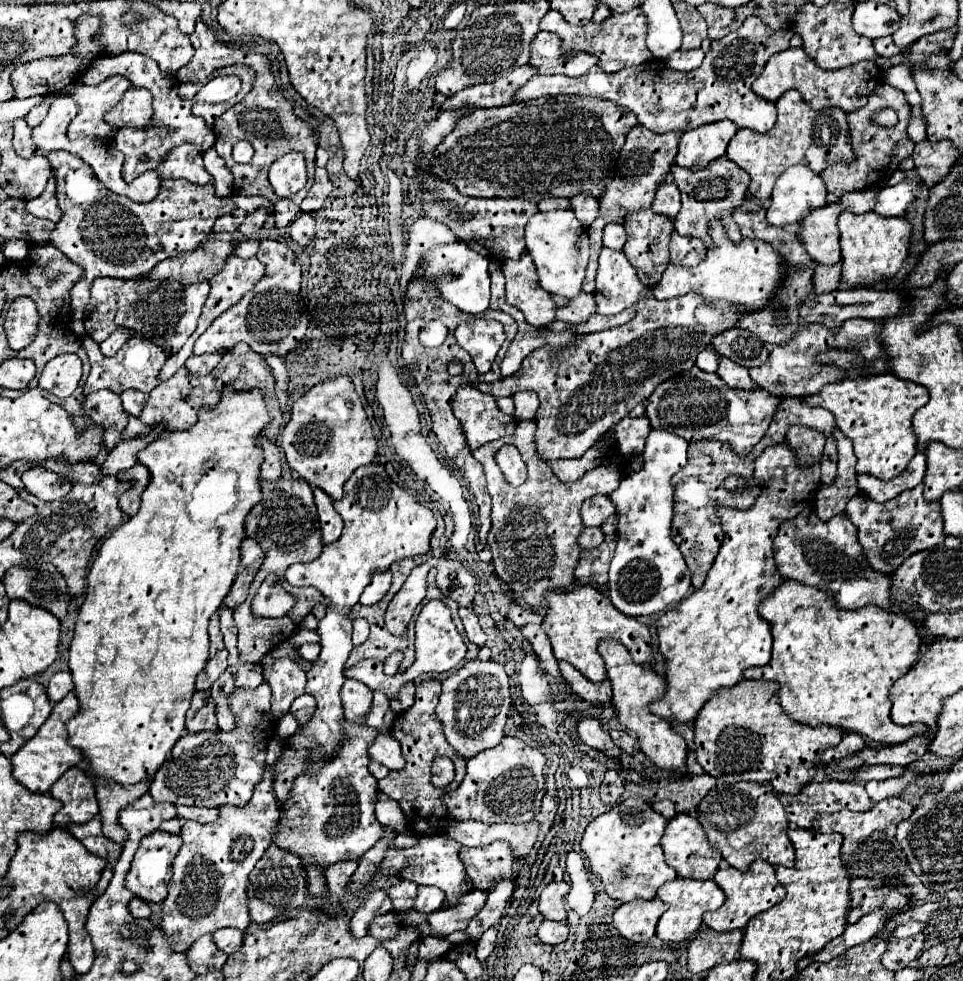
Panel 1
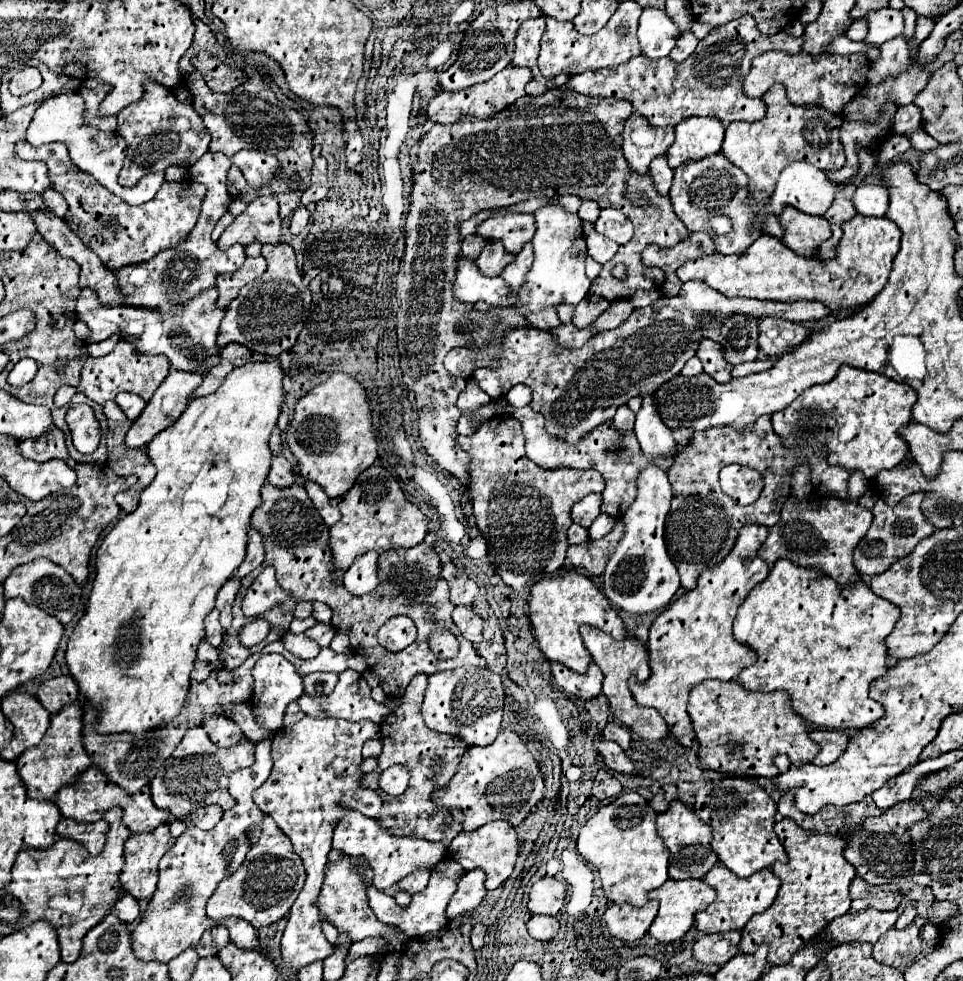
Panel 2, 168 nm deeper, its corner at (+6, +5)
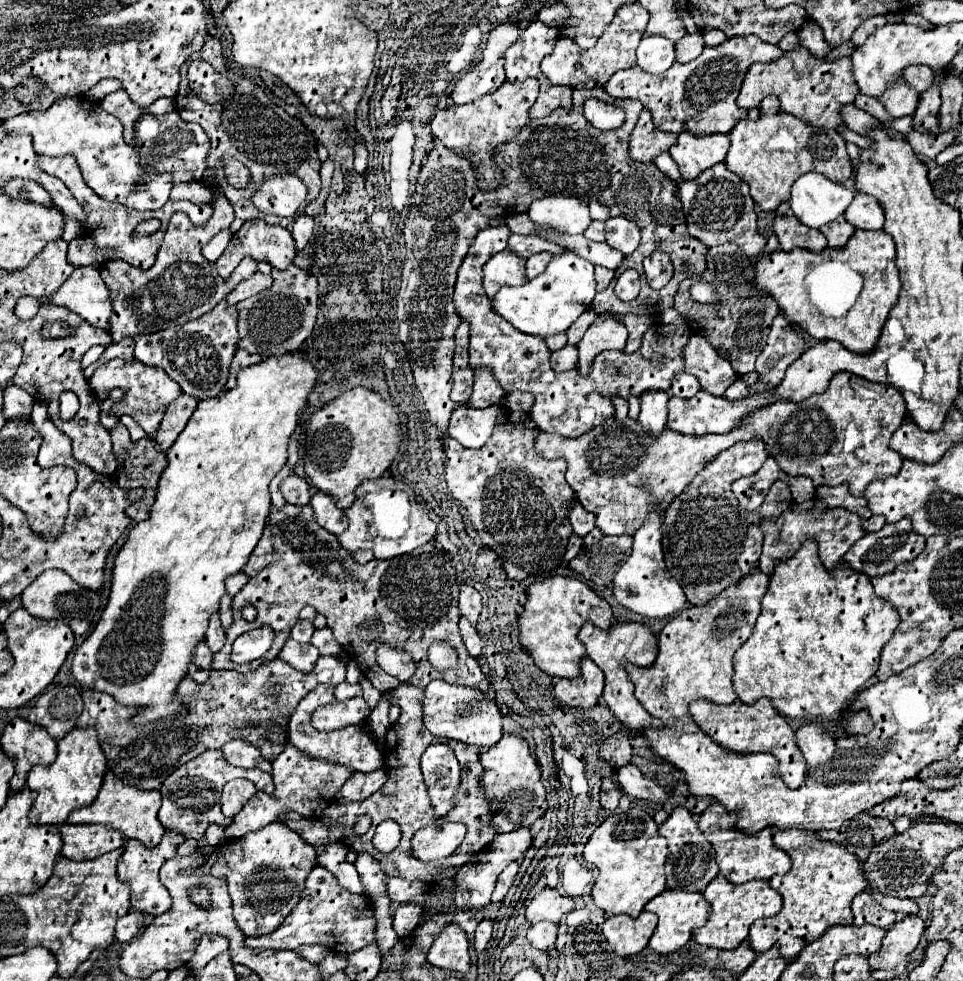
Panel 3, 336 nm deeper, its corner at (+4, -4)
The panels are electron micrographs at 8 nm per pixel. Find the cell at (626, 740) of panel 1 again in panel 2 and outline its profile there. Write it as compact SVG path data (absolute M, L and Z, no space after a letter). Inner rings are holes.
M609 722L609 724L605 726L605 730L603 730L603 738L605 738L605 740L613 740L613 742L617 742L623 750L627 750L629 744L631 744L631 734L629 734L629 730L623 728L623 726L619 726L617 722Z

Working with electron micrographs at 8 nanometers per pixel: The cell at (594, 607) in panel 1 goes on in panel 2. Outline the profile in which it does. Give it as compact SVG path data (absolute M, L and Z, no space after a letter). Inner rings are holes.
M563 572L563 574L551 574L543 576L533 588L529 598L529 622L533 636L539 644L541 654L549 662L561 662L563 666L585 674L591 654L581 644L579 626L591 624L597 628L603 628L609 636L615 640L623 640L627 636L627 628L619 614L609 606L609 600L605 594L583 574L579 572Z

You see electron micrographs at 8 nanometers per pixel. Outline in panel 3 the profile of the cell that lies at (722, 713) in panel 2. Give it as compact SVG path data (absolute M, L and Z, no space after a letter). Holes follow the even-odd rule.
M699 699L699 701L693 701L689 705L689 713L691 713L693 721L699 725L699 729L705 735L709 735L715 743L725 747L727 751L735 751L735 753L771 753L771 755L775 755L781 763L781 779L785 781L785 785L789 789L795 789L805 781L807 763L803 759L803 753L797 747L795 733L793 733L791 725L785 721L785 717L781 717L775 711L771 701L759 699L753 705L747 705L747 703L737 699L731 705L717 705L713 701Z

